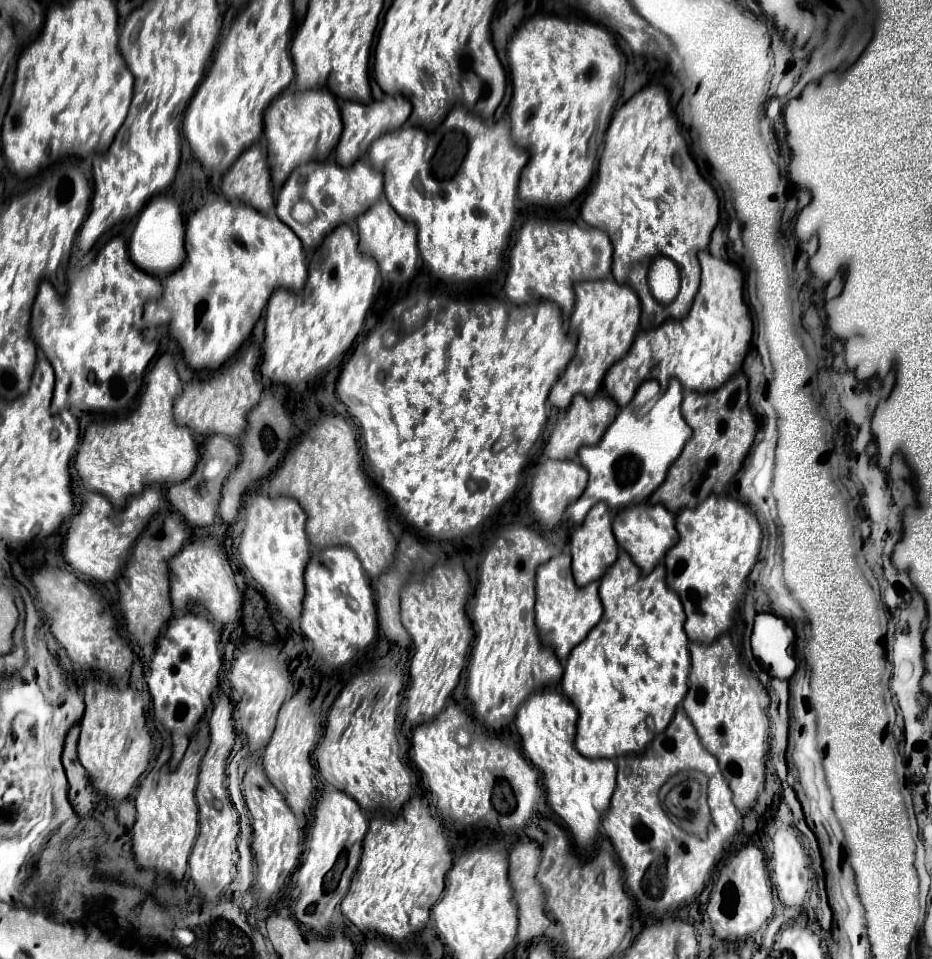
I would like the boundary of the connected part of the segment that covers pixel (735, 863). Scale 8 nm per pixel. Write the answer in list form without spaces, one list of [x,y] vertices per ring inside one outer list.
[[[743,847],[719,873],[711,889],[707,915],[715,937],[719,939],[741,939],[753,935],[773,915],[773,887],[767,871],[765,857],[759,847]]]

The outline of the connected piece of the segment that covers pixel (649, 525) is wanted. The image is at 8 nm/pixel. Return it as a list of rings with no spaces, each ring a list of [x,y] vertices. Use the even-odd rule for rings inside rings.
[[[639,503],[635,507],[625,507],[623,511],[619,511],[613,521],[613,531],[619,547],[623,547],[631,555],[631,559],[641,567],[643,575],[651,573],[667,555],[667,551],[679,541],[679,533],[675,529],[675,515],[663,505],[651,503]]]

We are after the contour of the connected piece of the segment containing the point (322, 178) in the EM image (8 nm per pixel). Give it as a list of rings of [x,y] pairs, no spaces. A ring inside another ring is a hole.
[[[361,159],[351,169],[335,167],[335,161],[305,163],[303,167],[297,167],[279,189],[277,217],[295,231],[305,249],[315,249],[325,235],[343,223],[355,221],[363,211],[375,205],[381,195],[383,175],[379,175],[367,159]]]

